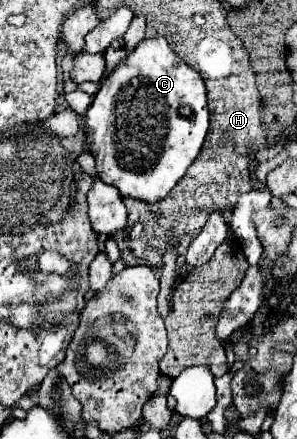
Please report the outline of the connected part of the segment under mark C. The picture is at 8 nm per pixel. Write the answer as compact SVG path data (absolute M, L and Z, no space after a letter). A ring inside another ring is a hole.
M146 38L126 56L124 62L116 66L112 74L102 80L100 90L94 96L90 110L86 112L86 124L86 142L88 150L96 158L98 178L110 186L116 186L124 198L130 196L154 204L168 196L168 192L200 154L208 132L204 80L172 52L166 38Z

